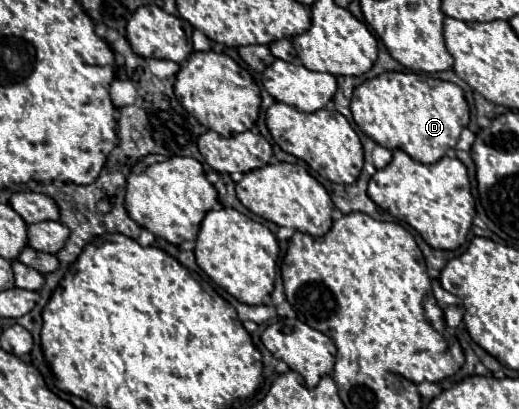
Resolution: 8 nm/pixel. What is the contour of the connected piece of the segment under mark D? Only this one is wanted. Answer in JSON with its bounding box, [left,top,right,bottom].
[351,71,469,163]

